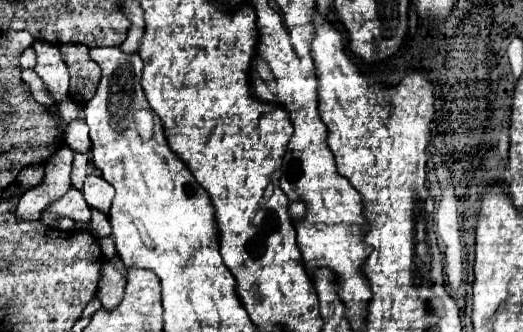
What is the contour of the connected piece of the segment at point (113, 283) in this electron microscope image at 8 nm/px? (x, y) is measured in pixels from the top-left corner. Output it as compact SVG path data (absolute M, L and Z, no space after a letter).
M106 264L102 278L100 278L100 284L98 284L98 298L104 306L104 310L114 310L122 302L124 284L126 282L124 282L122 274L114 266Z

